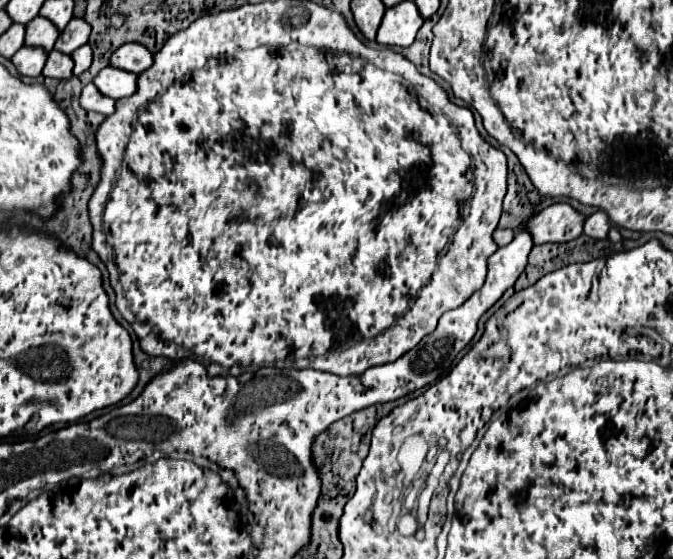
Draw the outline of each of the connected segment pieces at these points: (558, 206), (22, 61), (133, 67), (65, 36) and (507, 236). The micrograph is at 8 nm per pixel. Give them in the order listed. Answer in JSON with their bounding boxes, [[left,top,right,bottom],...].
[[525,203,585,243],[11,47,47,77],[109,43,153,75],[55,19,91,55],[493,229,513,247]]

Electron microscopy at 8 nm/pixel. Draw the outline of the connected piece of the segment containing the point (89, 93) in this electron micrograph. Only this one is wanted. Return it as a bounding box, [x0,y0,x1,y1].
[79,83,115,115]

